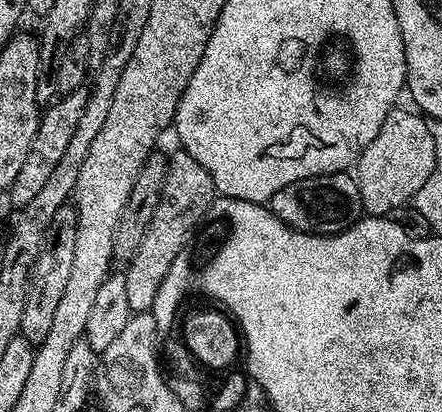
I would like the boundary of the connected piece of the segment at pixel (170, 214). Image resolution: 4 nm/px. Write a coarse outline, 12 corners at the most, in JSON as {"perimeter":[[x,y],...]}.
{"perimeter":[[189,153],[168,157],[154,219],[123,270],[133,313],[152,308],[212,180]]}

